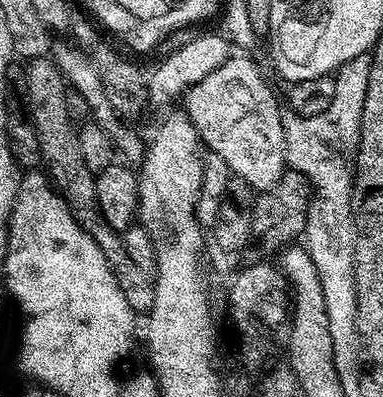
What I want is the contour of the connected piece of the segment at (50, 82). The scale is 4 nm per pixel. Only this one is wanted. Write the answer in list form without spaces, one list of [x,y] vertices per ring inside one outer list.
[[[39,56],[36,60],[27,61],[27,63],[23,65],[23,70],[24,77],[26,78],[26,86],[24,87],[23,95],[25,97],[28,96],[26,108],[30,113],[30,119],[34,126],[34,130],[38,134],[40,159],[43,167],[46,169],[47,175],[50,177],[51,183],[54,185],[56,191],[64,197],[64,201],[68,204],[68,209],[74,214],[74,218],[80,223],[82,230],[88,232],[90,238],[94,238],[94,242],[98,242],[98,246],[102,250],[106,262],[112,267],[112,272],[116,275],[116,281],[122,290],[122,294],[126,294],[126,304],[131,306],[133,313],[147,314],[154,306],[154,294],[152,293],[154,287],[153,281],[150,279],[149,273],[138,270],[138,266],[134,266],[134,261],[130,258],[130,254],[126,254],[123,235],[119,232],[115,232],[100,216],[100,209],[96,206],[96,181],[94,179],[94,174],[87,168],[82,160],[80,134],[77,125],[75,123],[72,125],[72,116],[68,113],[69,89],[66,87],[64,73],[61,72],[60,67],[56,65],[55,59],[49,58],[48,56]]]

